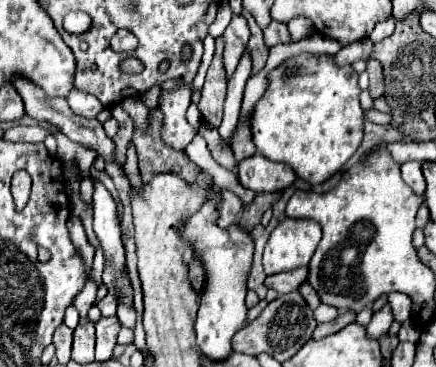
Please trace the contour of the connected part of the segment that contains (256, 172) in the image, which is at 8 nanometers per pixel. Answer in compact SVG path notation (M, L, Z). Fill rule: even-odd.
M254 154L254 156L250 156L250 158L246 158L238 164L238 180L244 188L248 188L252 192L282 192L282 190L286 190L288 186L294 184L296 174L288 164L270 162L268 158L264 158L260 154Z

